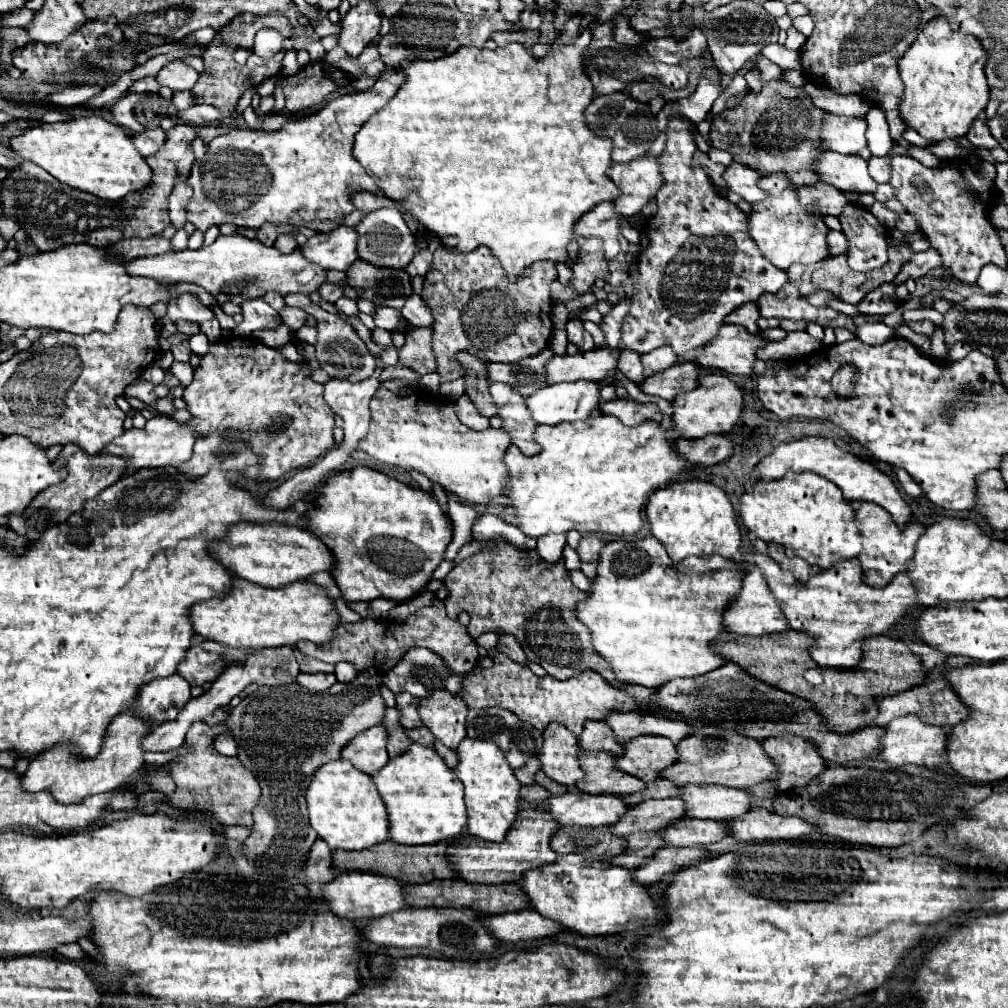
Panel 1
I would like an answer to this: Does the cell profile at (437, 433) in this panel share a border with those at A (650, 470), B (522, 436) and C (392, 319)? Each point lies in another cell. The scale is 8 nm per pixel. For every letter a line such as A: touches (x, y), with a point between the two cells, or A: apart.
A: touches (507, 469)
B: touches (508, 434)
C: apart

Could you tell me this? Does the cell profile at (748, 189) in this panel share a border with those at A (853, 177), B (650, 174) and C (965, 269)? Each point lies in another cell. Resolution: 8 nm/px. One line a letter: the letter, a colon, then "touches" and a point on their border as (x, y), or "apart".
A: apart
B: apart
C: apart

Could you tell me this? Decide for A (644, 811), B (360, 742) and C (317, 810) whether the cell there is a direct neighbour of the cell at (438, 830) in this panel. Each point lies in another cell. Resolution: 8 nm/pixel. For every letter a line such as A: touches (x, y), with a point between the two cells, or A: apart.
A: apart
B: touches (381, 767)
C: touches (384, 804)

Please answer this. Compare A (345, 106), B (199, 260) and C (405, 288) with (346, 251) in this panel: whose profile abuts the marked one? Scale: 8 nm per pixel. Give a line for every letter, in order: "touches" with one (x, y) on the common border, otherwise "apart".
A: touches (329, 231)
B: touches (311, 260)
C: touches (352, 265)

